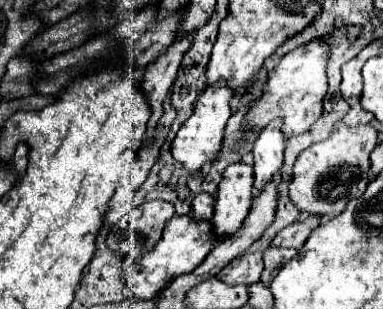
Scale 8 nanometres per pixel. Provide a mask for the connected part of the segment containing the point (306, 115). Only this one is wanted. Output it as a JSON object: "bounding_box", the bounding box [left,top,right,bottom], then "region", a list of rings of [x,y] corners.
{"bounding_box":[244,41,330,139],"region":[[[310,41],[286,53],[280,63],[272,71],[268,71],[268,81],[262,87],[262,97],[248,107],[244,129],[262,131],[272,119],[282,119],[282,133],[286,139],[306,133],[322,115],[322,101],[328,89],[328,47],[330,45],[324,41]]]}

